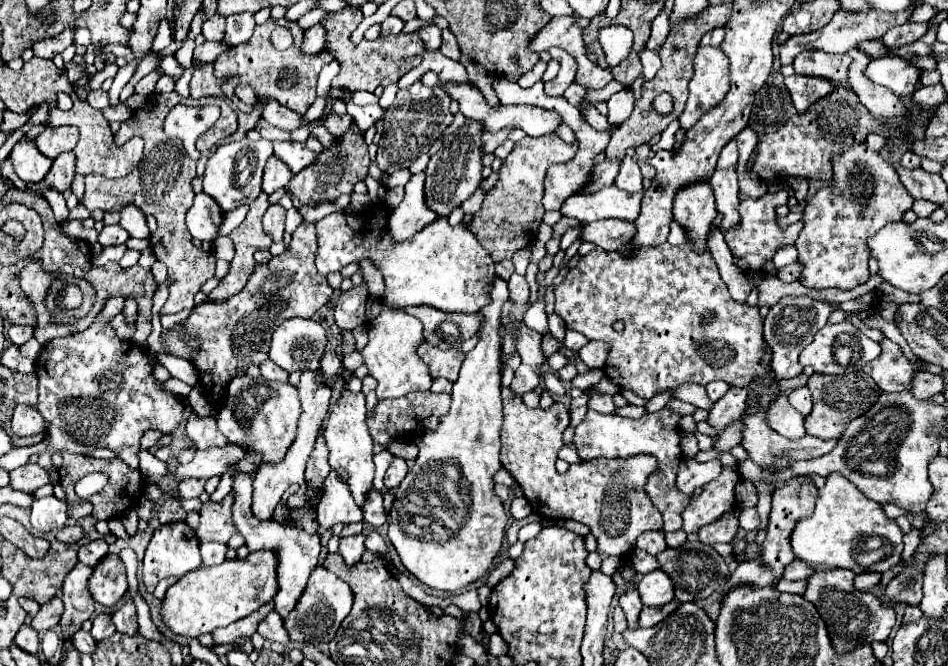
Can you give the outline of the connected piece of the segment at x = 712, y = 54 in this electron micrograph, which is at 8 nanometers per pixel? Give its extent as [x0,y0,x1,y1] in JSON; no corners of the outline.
[680,46,730,128]

